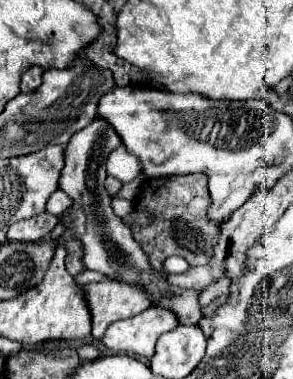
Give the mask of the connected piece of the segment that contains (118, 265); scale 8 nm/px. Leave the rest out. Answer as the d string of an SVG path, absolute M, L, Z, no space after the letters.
M103 117L93 119L83 131L77 131L67 147L65 147L65 167L61 171L59 179L59 189L63 189L71 199L73 207L65 213L67 225L71 231L77 235L77 239L83 241L83 263L87 269L105 273L109 279L115 281L125 281L125 283L139 283L143 285L155 299L155 305L171 309L181 325L199 325L199 319L203 319L197 293L195 291L185 291L181 287L169 285L165 277L155 273L141 251L141 247L135 243L129 225L125 225L119 217L113 215L111 209L111 197L103 187L103 181L107 177L105 165L107 157L111 151L115 151L121 145L121 139L117 131L107 125Z

